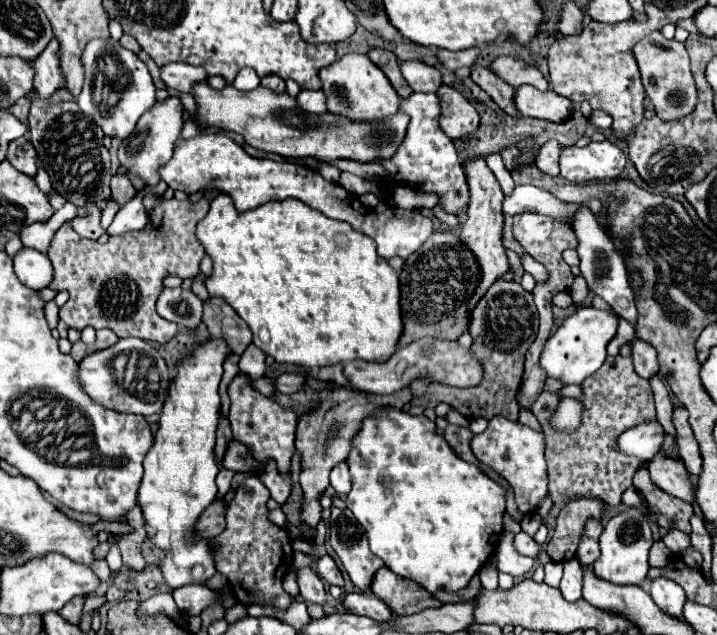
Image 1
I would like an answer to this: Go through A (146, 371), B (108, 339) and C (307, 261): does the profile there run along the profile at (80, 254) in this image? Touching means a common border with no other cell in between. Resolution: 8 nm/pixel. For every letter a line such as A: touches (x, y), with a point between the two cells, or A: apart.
A: touches (135, 337)
B: touches (110, 329)
C: touches (195, 228)

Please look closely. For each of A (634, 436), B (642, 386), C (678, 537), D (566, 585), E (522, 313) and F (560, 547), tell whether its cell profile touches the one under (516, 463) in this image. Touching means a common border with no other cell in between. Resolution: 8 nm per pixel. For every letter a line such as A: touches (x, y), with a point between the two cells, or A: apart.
A: apart
B: touches (545, 459)
C: apart
D: apart
E: touches (504, 416)
F: apart

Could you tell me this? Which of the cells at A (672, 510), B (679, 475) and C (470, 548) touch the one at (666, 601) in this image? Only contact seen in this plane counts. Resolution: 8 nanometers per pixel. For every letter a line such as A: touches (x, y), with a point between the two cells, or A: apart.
A: apart
B: apart
C: apart

